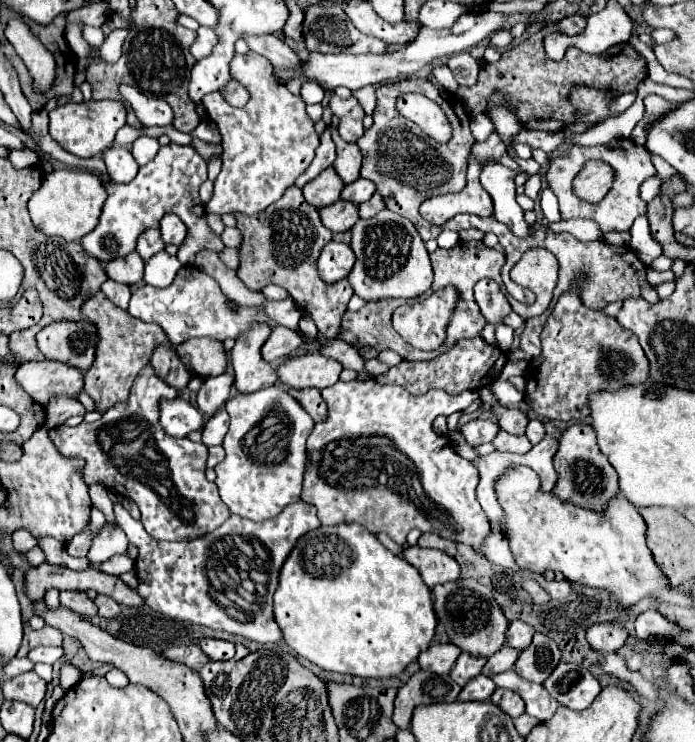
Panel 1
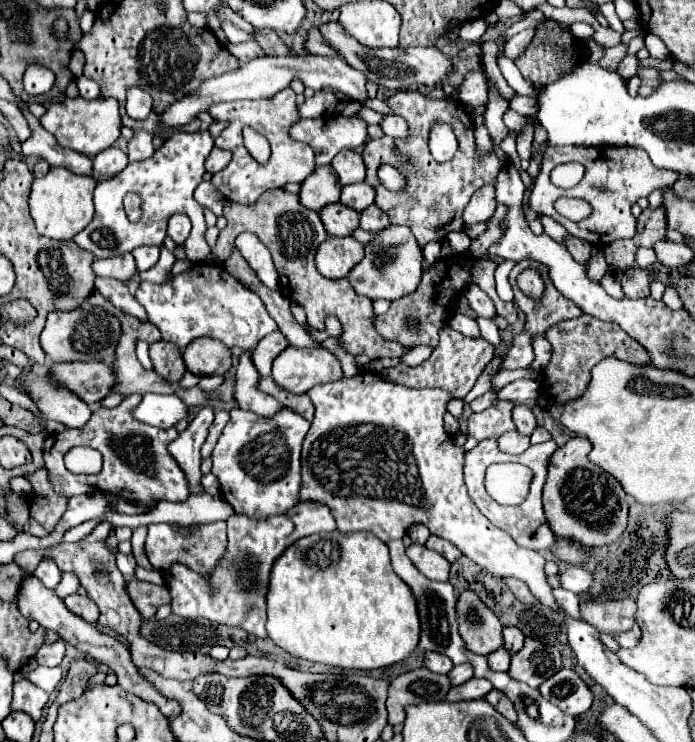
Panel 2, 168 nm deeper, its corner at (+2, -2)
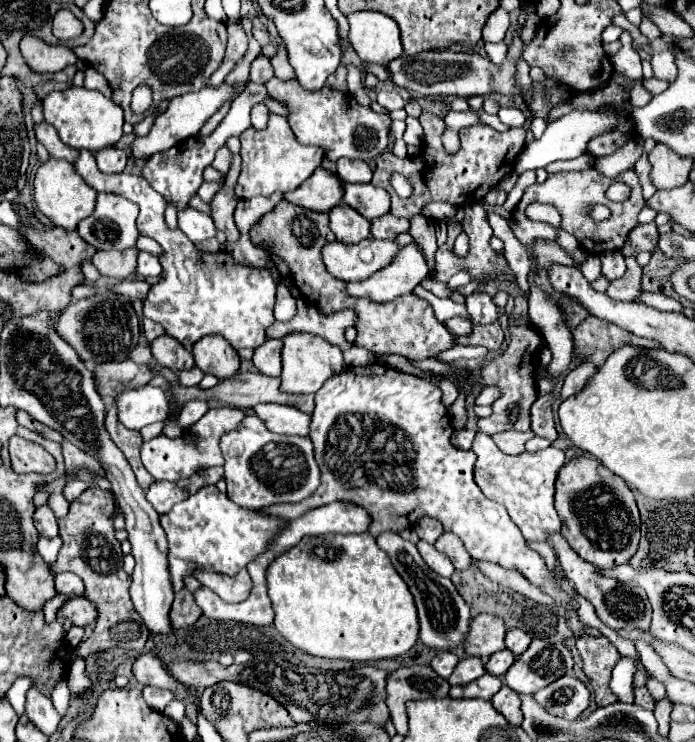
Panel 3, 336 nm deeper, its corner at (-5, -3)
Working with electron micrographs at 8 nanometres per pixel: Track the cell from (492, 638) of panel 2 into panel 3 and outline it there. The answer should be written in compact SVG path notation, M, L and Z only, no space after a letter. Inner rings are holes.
M480 614L470 624L470 632L464 638L464 650L468 656L478 656L486 660L494 652L504 650L504 636L506 626L498 616Z

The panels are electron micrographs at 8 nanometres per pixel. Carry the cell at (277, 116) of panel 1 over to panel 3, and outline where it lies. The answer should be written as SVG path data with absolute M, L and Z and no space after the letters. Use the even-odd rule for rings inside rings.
M270 112L268 126L264 130L248 128L240 134L240 154L242 154L242 172L236 184L238 198L252 196L270 196L274 192L292 192L304 180L308 180L314 170L322 164L324 150L316 146L304 146L296 140L294 132L288 126L286 116Z

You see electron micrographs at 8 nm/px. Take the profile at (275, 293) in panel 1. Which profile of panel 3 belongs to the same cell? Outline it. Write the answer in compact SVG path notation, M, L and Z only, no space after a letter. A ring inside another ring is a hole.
M88 150L80 152L80 160L76 160L76 170L78 174L86 180L86 184L90 184L96 192L112 192L112 194L120 194L124 198L128 198L130 202L138 204L140 214L138 214L138 230L144 236L154 238L164 254L158 256L160 264L162 264L162 276L160 282L154 284L144 300L144 316L162 324L168 336L174 336L182 346L186 346L188 350L194 346L194 342L198 342L202 336L206 334L220 334L224 336L236 350L240 348L258 348L260 344L266 342L264 330L272 324L272 306L274 306L274 298L276 298L276 284L270 276L268 270L258 270L246 264L236 264L230 252L200 252L194 242L188 240L188 236L184 236L184 232L170 230L164 222L164 208L166 208L166 198L160 196L142 176L136 174L102 174L96 166L94 154Z

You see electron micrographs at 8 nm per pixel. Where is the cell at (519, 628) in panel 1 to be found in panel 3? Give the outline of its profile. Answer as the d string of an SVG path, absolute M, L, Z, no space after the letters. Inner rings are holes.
M512 628L512 630L506 632L506 648L508 648L512 654L516 654L516 656L520 656L522 652L526 652L526 648L530 646L530 640L532 640L532 638L530 638L526 632L516 630L516 628Z

